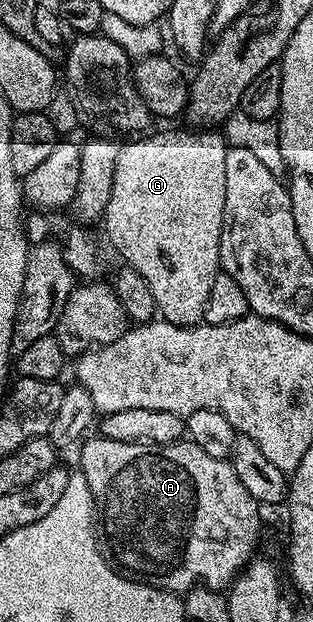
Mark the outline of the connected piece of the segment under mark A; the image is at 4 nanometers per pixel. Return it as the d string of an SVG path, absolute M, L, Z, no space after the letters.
M92 436L79 446L79 472L90 483L90 495L96 504L98 537L111 564L125 574L147 579L168 593L186 595L200 586L227 590L241 569L253 560L255 553L252 552L260 541L262 512L260 502L242 487L242 479L238 479L231 460L214 459L214 455L206 455L202 447L187 439L154 445Z

